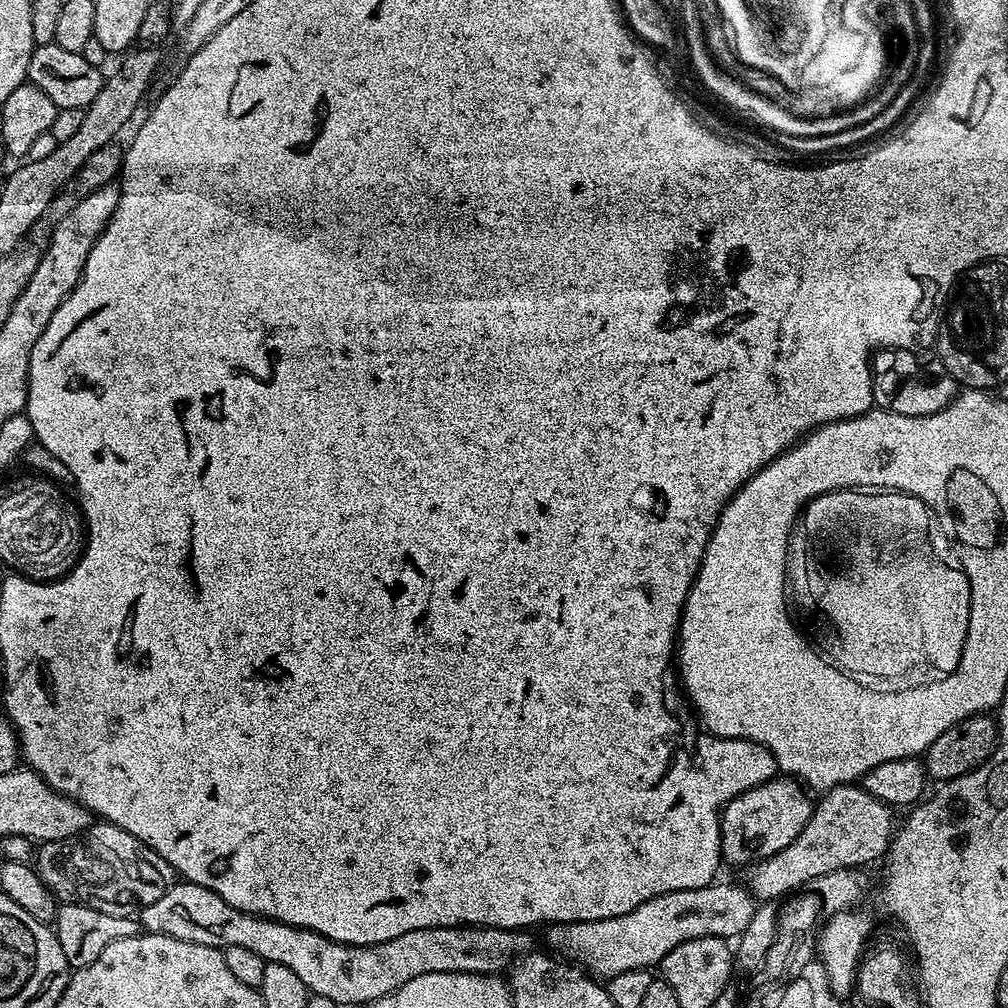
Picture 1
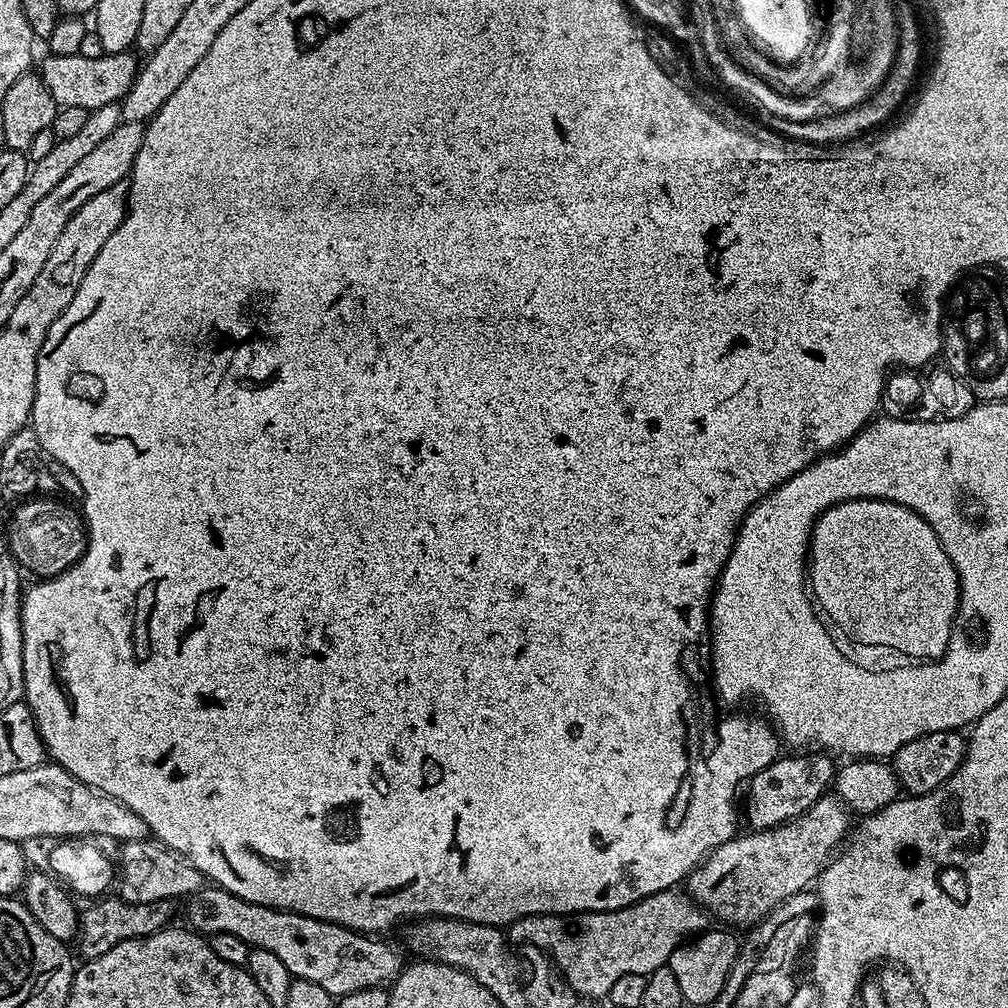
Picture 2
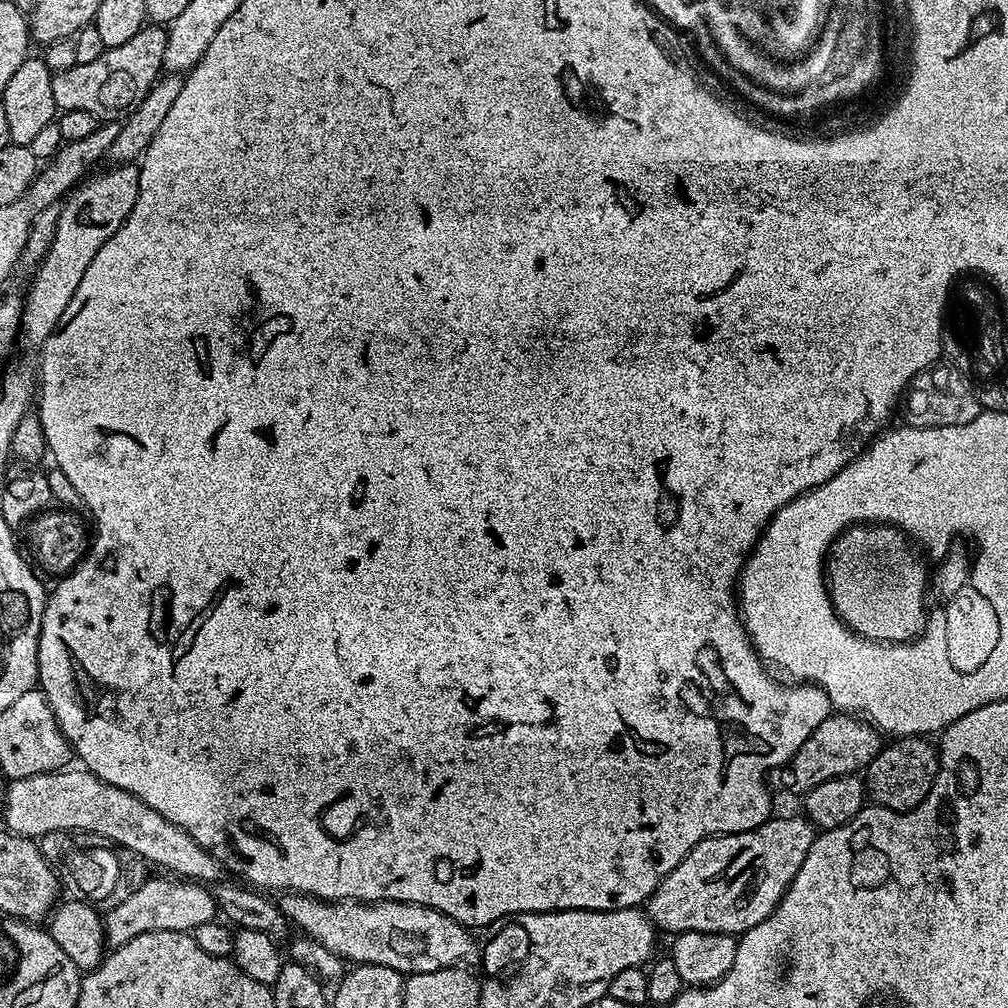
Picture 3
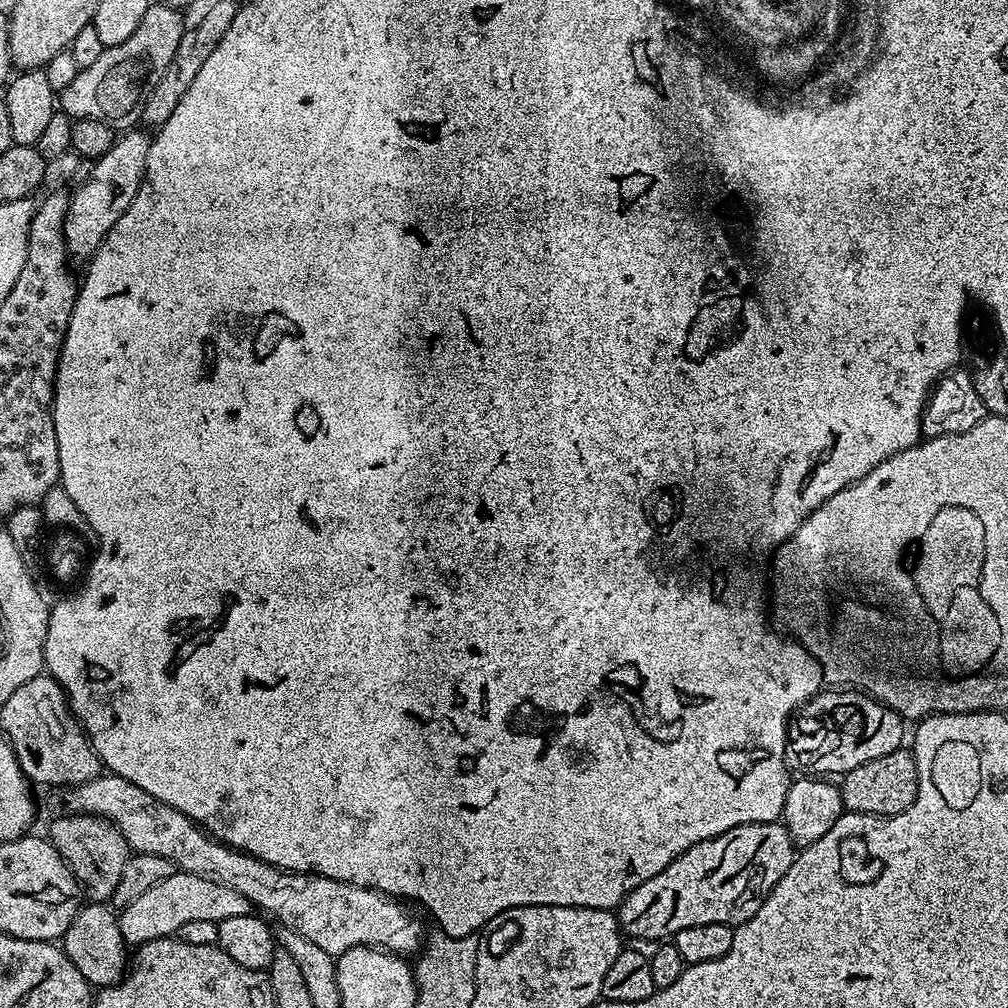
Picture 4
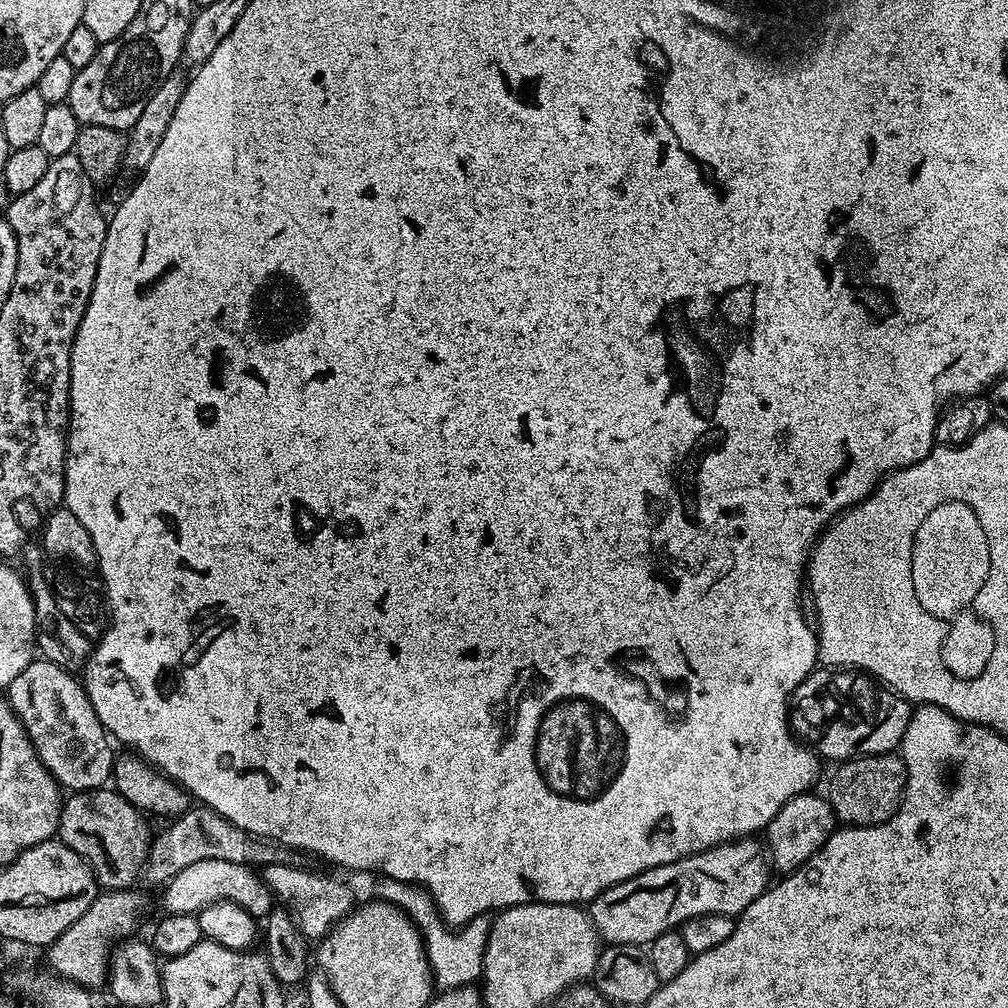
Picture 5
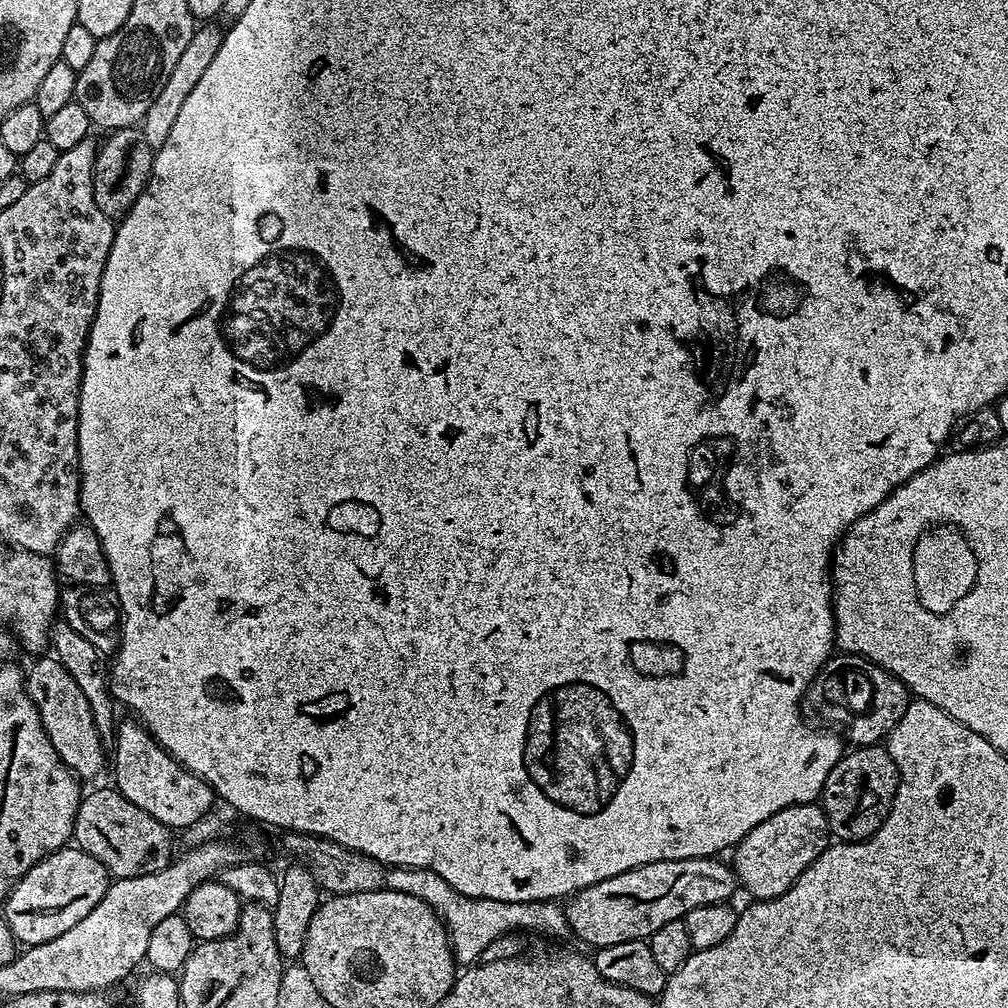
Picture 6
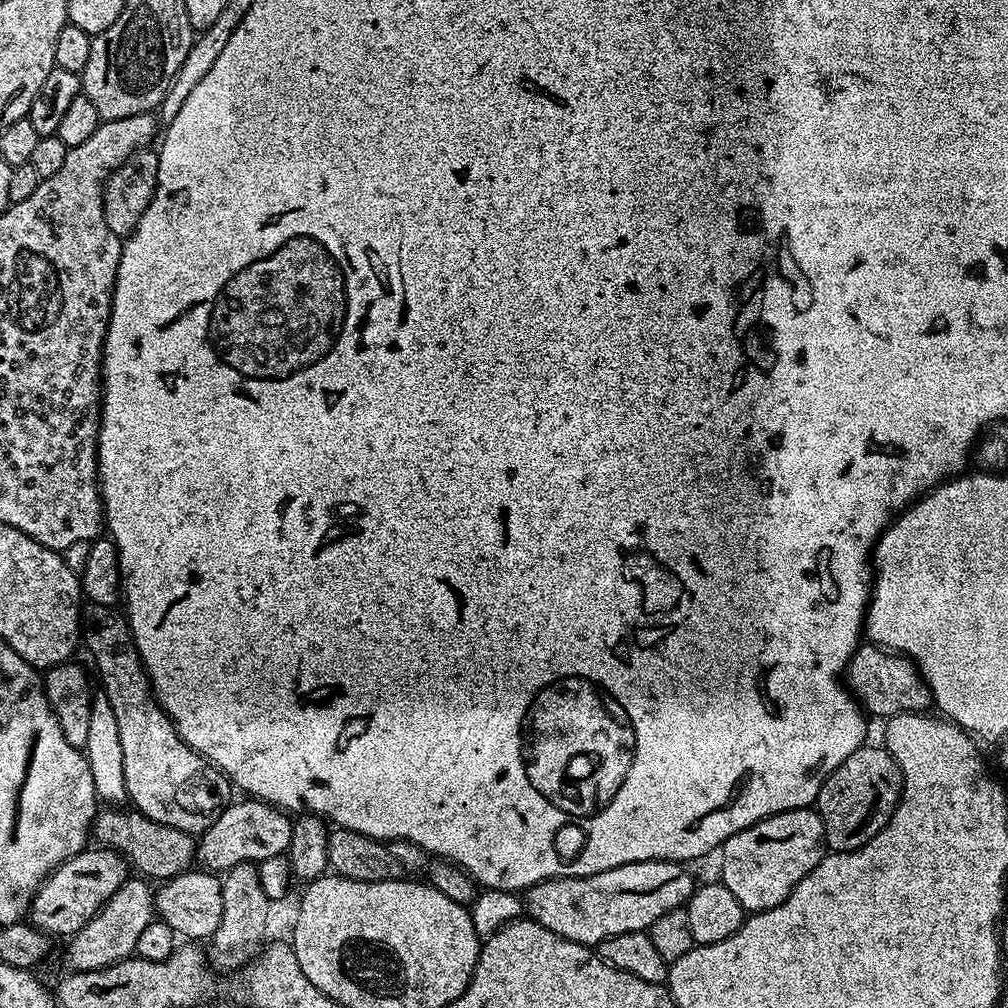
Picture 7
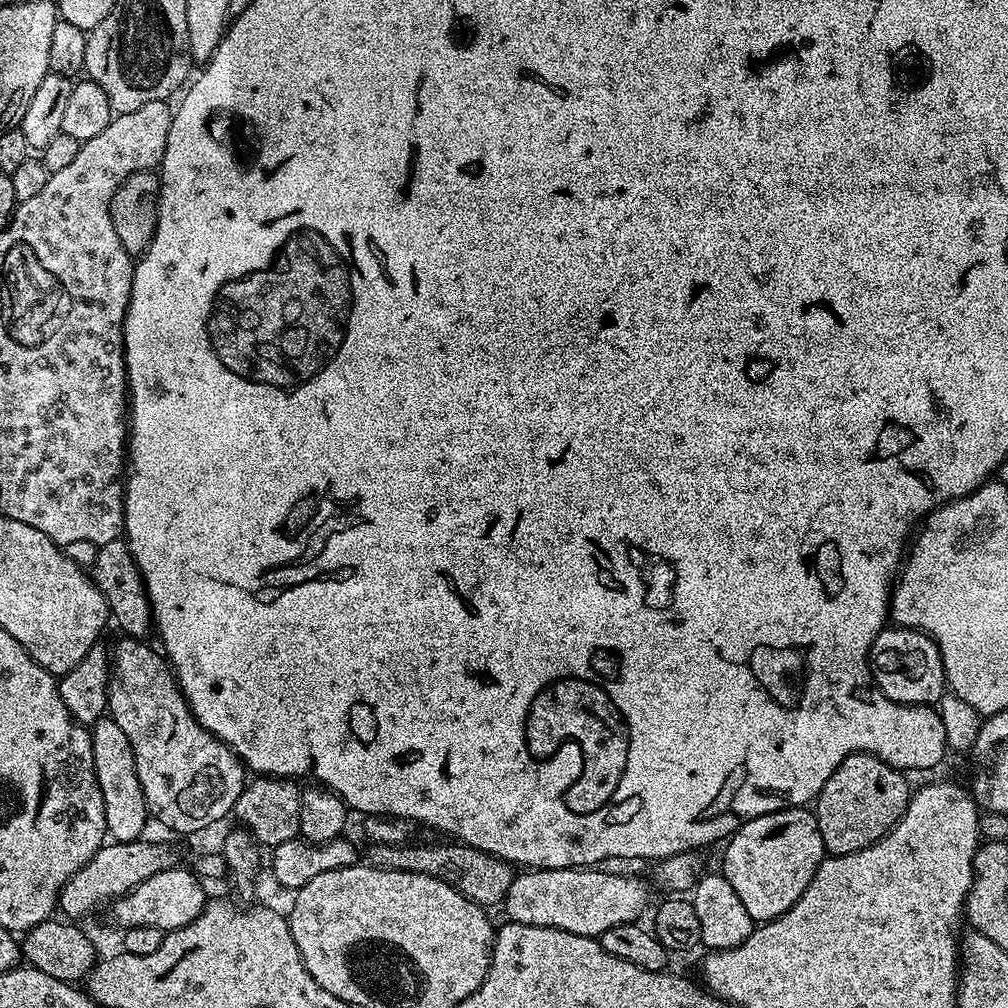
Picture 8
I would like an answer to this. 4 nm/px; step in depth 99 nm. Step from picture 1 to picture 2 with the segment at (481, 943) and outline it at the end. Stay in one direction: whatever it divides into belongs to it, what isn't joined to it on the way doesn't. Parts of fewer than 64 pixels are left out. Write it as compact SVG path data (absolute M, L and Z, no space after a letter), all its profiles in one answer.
M205 886L193 896L187 897L186 904L188 904L189 920L187 923L195 931L207 934L209 937L214 934L235 934L237 938L242 938L242 942L248 944L249 949L270 950L270 954L275 954L284 963L286 970L290 970L293 978L315 982L317 986L322 986L322 990L326 990L326 994L334 998L364 992L367 988L384 988L391 985L406 964L406 960L400 957L399 950L391 948L384 938L373 938L363 932L343 928L341 924L315 920L297 912L285 912L270 906L251 904L230 894L225 888Z

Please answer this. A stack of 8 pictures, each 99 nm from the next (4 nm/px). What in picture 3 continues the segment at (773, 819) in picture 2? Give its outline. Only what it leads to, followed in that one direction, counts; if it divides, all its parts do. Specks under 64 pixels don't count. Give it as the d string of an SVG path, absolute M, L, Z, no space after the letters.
M833 714L832 724L828 724L824 720L812 732L815 734L816 740L812 740L812 744L803 744L796 751L800 755L800 760L789 760L786 766L779 769L780 784L788 792L803 794L835 776L859 773L861 770L867 769L868 763L875 758L882 747L881 733L871 723L865 722L852 714Z

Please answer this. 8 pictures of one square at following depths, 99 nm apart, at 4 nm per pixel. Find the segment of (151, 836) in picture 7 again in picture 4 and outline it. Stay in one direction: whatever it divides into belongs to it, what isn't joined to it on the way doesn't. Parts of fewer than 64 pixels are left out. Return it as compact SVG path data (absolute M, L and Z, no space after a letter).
M63 814L46 831L47 839L62 854L62 858L83 882L93 901L104 902L112 897L118 886L118 878L122 878L122 866L126 866L130 849L126 838L109 820L103 816L85 816L83 814Z

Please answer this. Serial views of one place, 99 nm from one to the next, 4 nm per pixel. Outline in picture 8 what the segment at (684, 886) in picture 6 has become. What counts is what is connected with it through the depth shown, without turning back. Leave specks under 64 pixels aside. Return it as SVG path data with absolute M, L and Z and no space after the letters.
M592 866L521 871L513 875L502 911L513 924L546 926L554 932L582 934L586 938L598 938L610 926L639 921L648 904L647 886L636 876L596 871L600 870Z

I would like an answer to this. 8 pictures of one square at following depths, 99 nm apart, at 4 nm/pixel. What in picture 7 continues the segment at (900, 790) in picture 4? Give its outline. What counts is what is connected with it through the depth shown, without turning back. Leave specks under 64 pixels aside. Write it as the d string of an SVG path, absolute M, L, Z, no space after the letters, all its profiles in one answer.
M862 746L854 750L854 754L850 754L850 758L842 762L842 766L838 766L829 774L822 790L816 795L814 808L822 818L824 843L832 852L852 852L856 848L861 848L863 844L869 844L888 825L900 800L902 777L896 759L883 746L868 747Z

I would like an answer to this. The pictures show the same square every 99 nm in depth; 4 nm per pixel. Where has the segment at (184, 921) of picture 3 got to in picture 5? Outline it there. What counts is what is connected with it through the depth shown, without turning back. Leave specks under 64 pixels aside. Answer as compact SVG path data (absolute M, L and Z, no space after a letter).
M206 858L202 862L194 862L194 866L186 866L182 874L175 876L163 885L164 912L177 916L178 914L198 914L206 906L214 902L229 900L251 916L267 917L273 911L274 897L266 886L263 875L255 867L238 862L222 862L222 858Z

